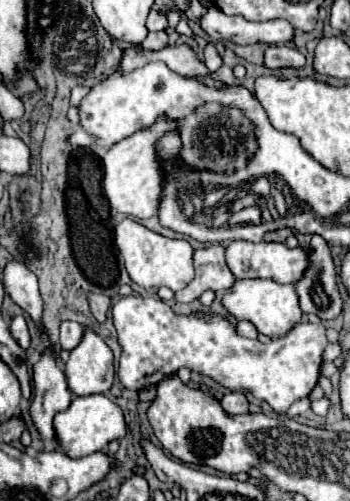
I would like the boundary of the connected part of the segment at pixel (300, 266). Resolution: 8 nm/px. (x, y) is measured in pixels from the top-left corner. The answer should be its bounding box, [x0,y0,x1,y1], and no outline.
[225,240,311,284]

